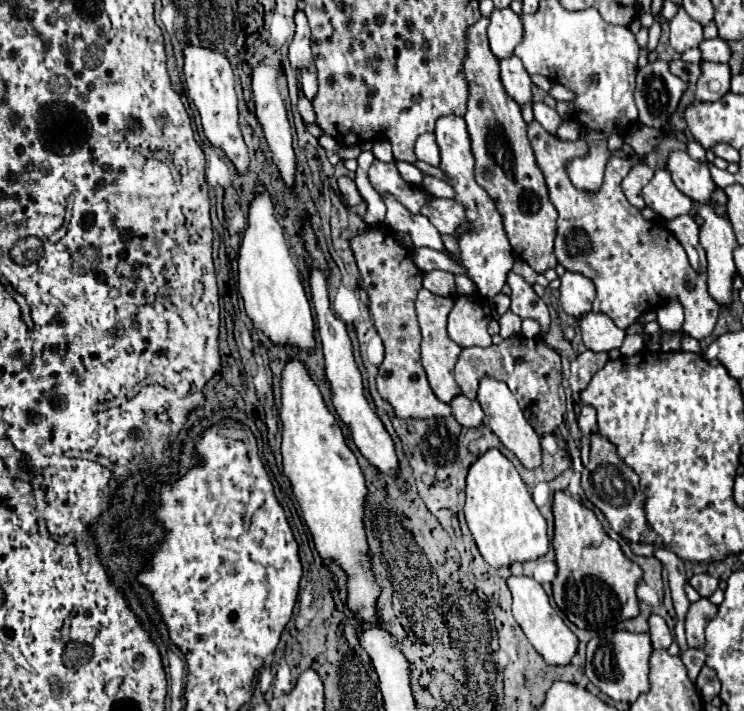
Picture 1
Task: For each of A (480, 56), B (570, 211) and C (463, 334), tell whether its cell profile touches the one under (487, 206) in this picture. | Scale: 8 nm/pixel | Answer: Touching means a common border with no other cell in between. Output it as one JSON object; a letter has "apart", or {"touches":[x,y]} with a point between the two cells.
{"A":{"touches":[485,189]},"B":"apart","C":{"touches":[483,297]}}

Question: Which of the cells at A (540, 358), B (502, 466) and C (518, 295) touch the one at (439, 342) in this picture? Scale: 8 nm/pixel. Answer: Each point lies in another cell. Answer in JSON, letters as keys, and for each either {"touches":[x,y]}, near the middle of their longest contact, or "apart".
{"A":{"touches":[454,371]},"B":"apart","C":"apart"}

